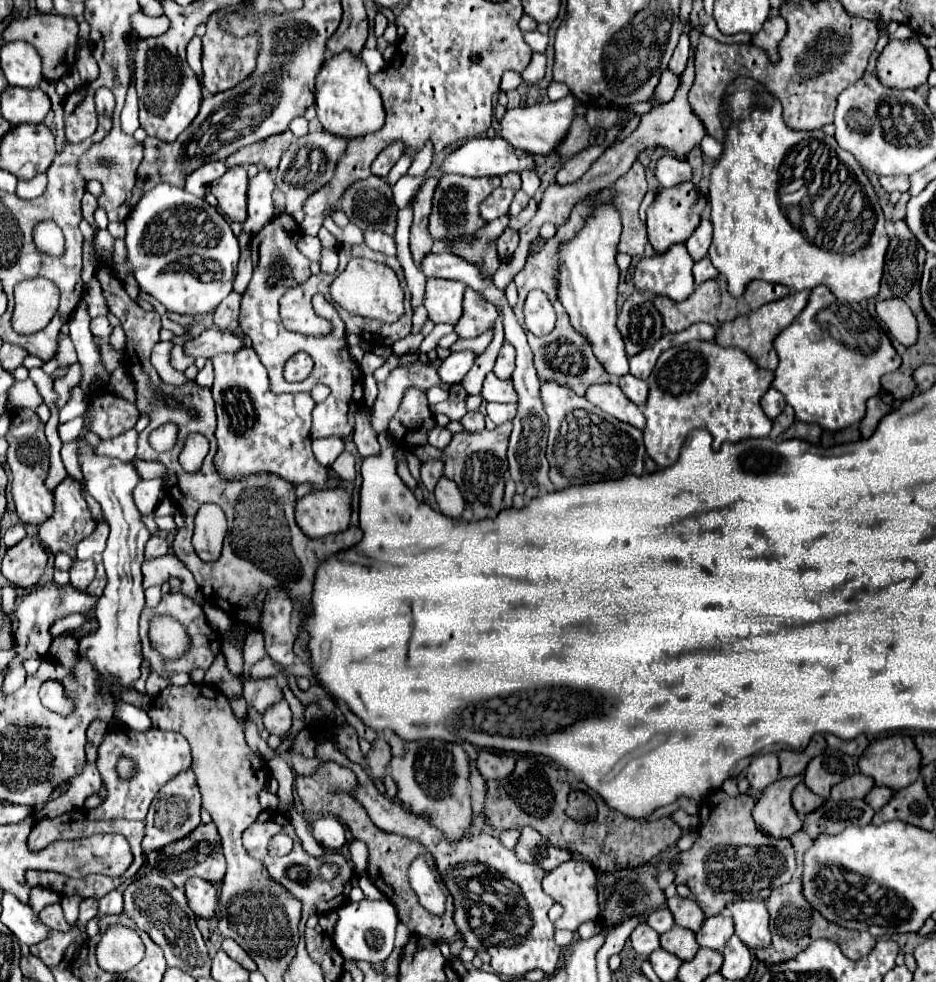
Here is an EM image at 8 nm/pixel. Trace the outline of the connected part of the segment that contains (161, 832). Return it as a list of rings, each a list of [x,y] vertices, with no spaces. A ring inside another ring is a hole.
[[[191,770],[177,774],[171,778],[155,796],[151,802],[149,814],[145,818],[147,834],[143,838],[143,854],[149,854],[151,850],[163,848],[171,842],[177,842],[179,838],[185,838],[189,832],[193,832],[199,826],[199,810],[201,810],[201,794],[195,782],[195,774]]]

